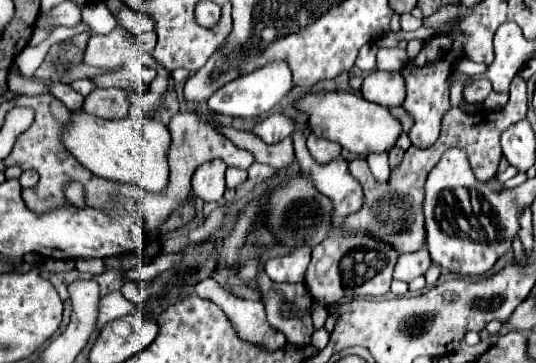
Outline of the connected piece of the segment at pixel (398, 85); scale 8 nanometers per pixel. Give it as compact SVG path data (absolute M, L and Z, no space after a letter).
M373 71L363 79L361 95L383 107L397 107L405 101L405 83L397 73Z

